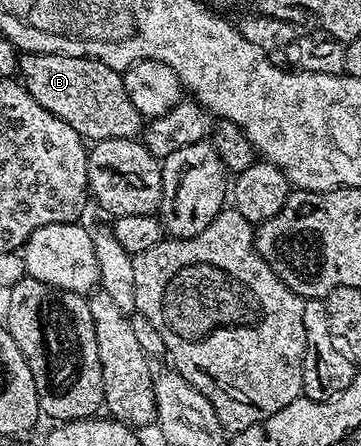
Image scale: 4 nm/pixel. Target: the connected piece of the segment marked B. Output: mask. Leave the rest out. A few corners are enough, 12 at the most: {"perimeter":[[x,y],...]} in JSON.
{"perimeter":[[23,53],[22,84],[88,142],[135,139],[145,119],[120,70]]}

